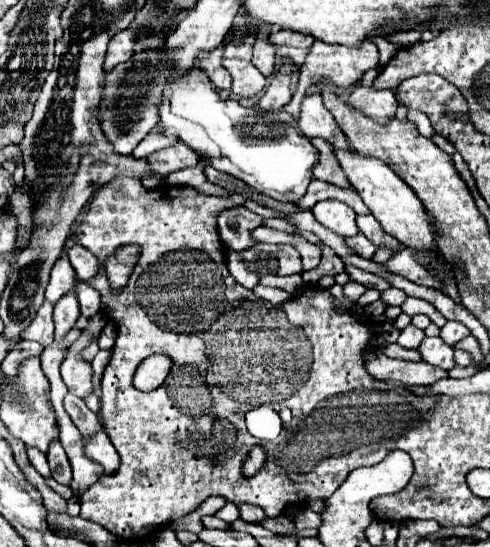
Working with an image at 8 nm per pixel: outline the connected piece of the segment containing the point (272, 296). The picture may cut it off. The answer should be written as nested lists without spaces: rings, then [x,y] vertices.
[[[257,284],[257,286],[253,288],[253,292],[255,292],[259,298],[263,298],[263,300],[267,300],[267,302],[271,302],[271,304],[283,304],[283,302],[291,300],[291,294],[289,294],[289,292],[283,292],[283,290],[279,290],[279,288],[271,288],[271,286],[261,286],[261,284]]]

